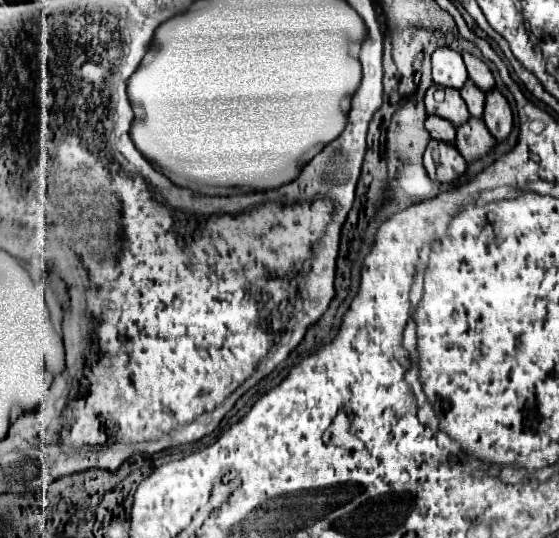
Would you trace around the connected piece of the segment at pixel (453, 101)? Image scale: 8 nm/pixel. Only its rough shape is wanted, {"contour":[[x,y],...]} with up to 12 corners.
{"contour":[[436,83],[426,91],[428,115],[442,117],[454,127],[470,119],[458,91],[444,89],[444,99],[436,101]]}

